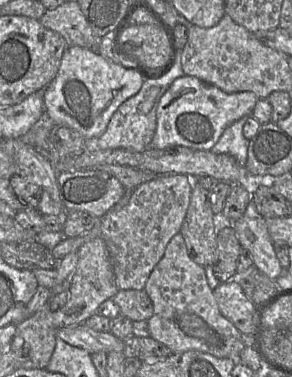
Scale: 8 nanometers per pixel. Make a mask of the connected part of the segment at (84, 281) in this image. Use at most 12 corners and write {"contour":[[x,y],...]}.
{"contour":[[100,236],[84,243],[56,329],[84,324],[119,291]]}

